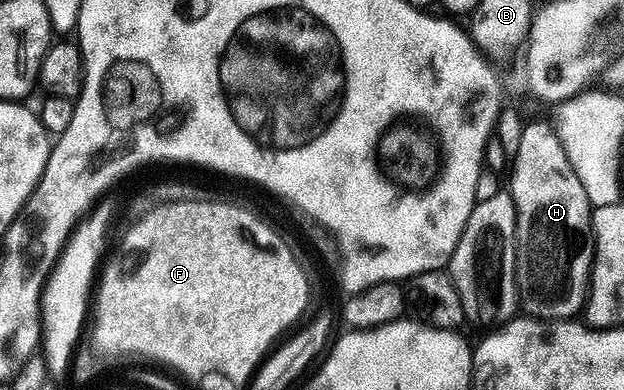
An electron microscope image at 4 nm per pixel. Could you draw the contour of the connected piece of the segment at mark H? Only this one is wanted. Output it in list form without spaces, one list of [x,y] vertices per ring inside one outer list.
[[[528,122],[521,133],[521,149],[513,156],[515,172],[511,175],[509,190],[515,202],[515,287],[519,290],[519,306],[527,317],[548,321],[567,321],[584,310],[591,286],[591,267],[595,264],[595,234],[591,232],[591,212],[593,210],[589,197],[585,193],[585,185],[577,181],[577,173],[573,173],[573,165],[569,165],[569,157],[565,157],[565,149],[555,136],[554,126],[547,123]]]

